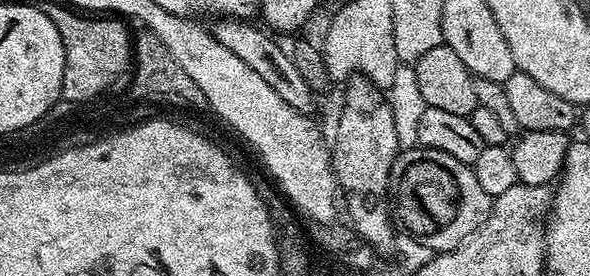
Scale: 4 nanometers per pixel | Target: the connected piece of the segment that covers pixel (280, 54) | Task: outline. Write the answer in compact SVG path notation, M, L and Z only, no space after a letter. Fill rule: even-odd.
M218 18L211 27L214 37L222 47L229 50L233 55L249 64L249 67L260 75L269 87L277 91L277 95L289 103L299 113L310 114L313 107L314 92L307 85L307 82L300 76L290 54L273 39L264 28L253 26L252 22L240 18Z

